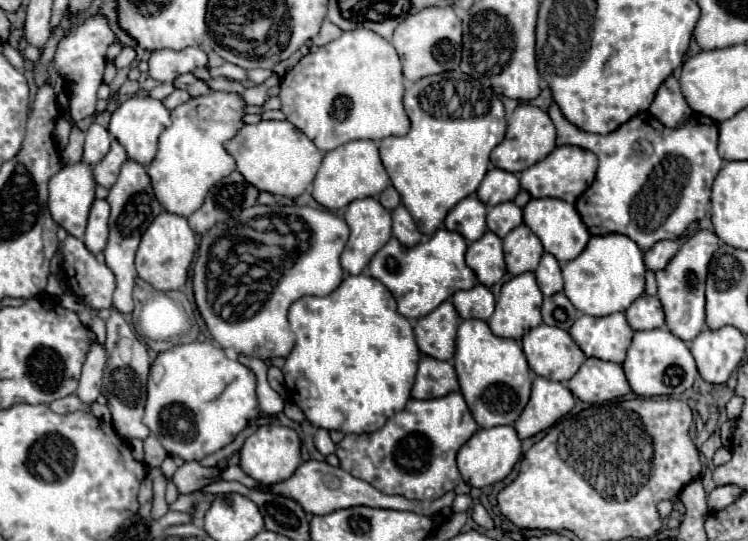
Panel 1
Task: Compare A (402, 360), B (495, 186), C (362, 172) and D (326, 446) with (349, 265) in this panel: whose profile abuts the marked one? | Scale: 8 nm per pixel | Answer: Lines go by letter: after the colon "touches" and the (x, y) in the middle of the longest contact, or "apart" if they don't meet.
A: touches (355, 274)
B: apart
C: touches (359, 198)
D: apart

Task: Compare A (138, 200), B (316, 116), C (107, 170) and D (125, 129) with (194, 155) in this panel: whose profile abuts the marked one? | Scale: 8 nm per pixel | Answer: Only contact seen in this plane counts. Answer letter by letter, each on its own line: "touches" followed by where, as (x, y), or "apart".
A: touches (154, 190)
B: apart
C: apart
D: touches (158, 138)

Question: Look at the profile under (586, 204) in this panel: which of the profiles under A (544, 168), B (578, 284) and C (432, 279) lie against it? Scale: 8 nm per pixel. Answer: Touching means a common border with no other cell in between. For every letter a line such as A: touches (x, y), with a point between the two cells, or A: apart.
A: touches (596, 168)
B: touches (624, 235)
C: apart

